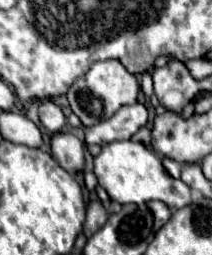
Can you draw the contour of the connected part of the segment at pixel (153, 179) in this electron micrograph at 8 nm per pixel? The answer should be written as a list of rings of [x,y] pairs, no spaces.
[[[113,141],[101,147],[101,153],[93,161],[93,173],[99,185],[109,193],[109,197],[121,205],[125,203],[143,203],[151,199],[159,199],[167,203],[173,211],[187,207],[193,203],[191,189],[181,181],[173,179],[161,165],[159,155],[149,151],[139,141]]]

